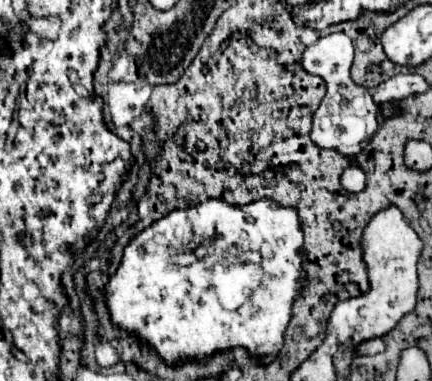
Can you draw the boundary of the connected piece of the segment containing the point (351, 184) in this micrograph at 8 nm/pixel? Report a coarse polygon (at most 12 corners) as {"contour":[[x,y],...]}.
{"contour":[[349,164],[339,182],[347,192],[365,188],[365,172]]}

